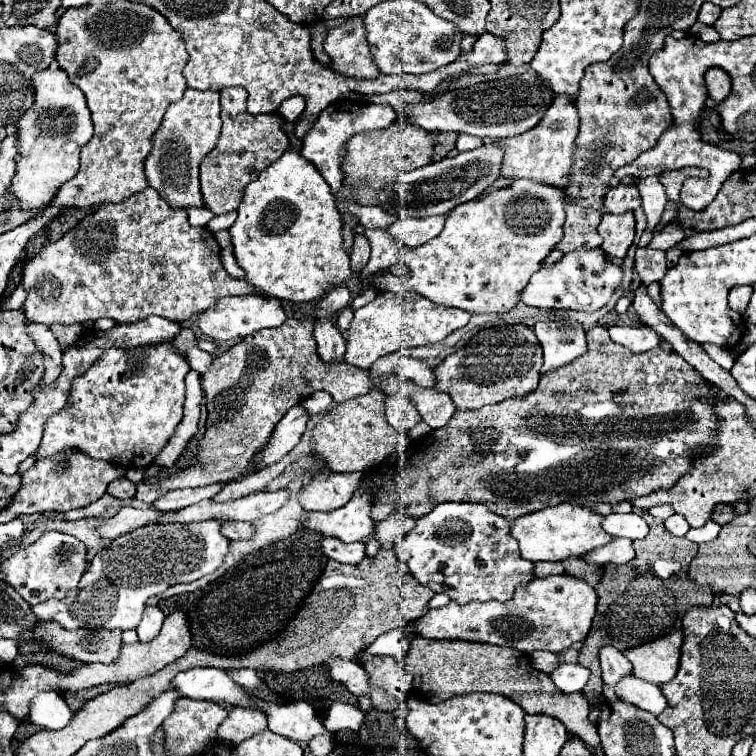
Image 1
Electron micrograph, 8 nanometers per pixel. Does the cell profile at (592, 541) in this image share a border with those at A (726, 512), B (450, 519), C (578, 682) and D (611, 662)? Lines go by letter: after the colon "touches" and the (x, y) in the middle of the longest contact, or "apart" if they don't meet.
A: apart
B: touches (518, 545)
C: apart
D: apart

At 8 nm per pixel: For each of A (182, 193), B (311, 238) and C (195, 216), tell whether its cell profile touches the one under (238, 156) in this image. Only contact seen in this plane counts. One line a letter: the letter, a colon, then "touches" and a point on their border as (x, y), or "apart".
A: touches (210, 150)
B: touches (257, 177)
C: touches (209, 209)

